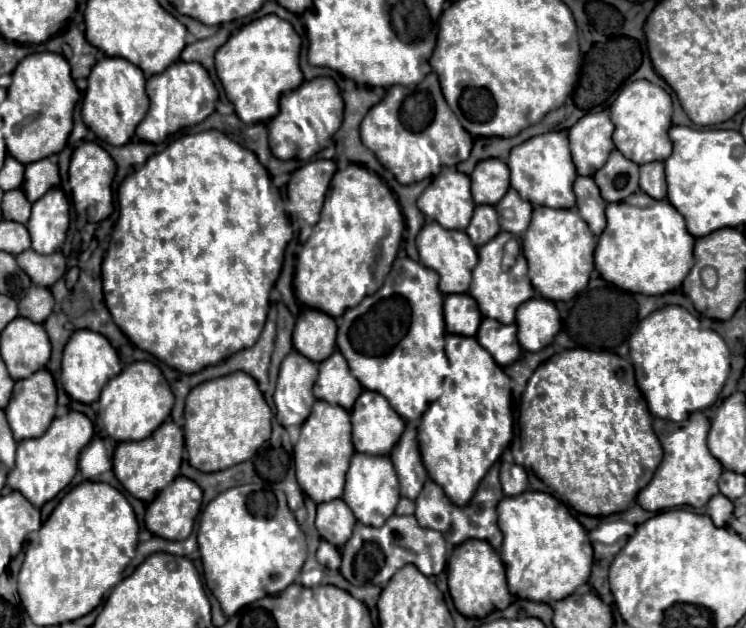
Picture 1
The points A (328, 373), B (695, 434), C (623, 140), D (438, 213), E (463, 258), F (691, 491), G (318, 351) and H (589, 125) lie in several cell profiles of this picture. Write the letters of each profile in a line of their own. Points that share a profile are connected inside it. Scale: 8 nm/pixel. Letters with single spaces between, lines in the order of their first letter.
A
B F
C
D
E
G
H

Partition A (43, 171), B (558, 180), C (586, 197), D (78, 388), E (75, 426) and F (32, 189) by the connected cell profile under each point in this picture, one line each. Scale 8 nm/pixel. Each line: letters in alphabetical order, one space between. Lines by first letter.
A F
B
C
D
E

